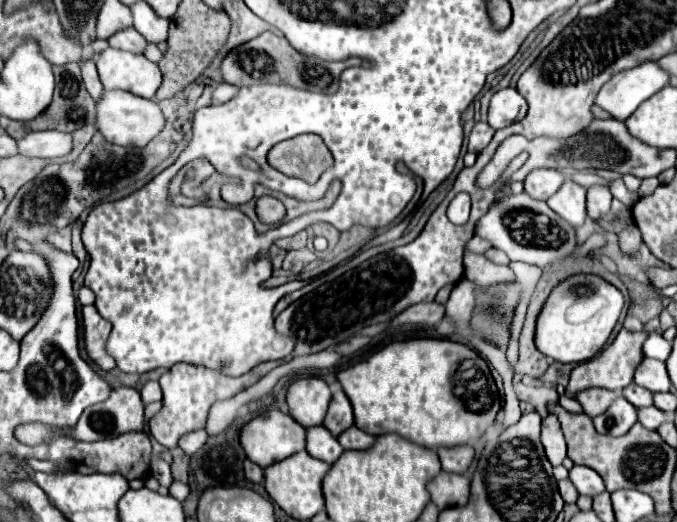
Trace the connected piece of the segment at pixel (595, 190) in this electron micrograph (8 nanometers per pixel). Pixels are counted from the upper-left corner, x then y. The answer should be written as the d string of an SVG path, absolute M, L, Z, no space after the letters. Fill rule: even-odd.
M604 186L588 188L586 208L588 208L588 216L592 220L600 220L602 216L606 216L610 212L610 204L612 204L612 194L608 188L604 188Z

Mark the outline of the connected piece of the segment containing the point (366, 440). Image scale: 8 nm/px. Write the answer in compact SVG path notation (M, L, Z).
M352 426L346 432L338 436L338 442L344 446L344 450L368 450L374 444L376 438L372 438L368 432Z

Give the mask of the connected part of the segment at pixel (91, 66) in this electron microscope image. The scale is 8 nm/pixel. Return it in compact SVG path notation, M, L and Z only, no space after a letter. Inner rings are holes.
M86 58L80 62L80 70L82 70L82 78L84 78L84 84L86 84L86 90L90 92L90 96L94 100L98 100L104 92L102 84L100 84L100 78L98 78L98 72L96 72L96 64L92 58Z

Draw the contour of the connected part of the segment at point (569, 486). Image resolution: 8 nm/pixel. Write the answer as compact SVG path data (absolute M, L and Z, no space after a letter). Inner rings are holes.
M560 480L558 488L560 488L560 494L562 494L566 504L572 504L572 502L578 500L578 492L576 492L576 488L574 488L574 484L570 480Z

